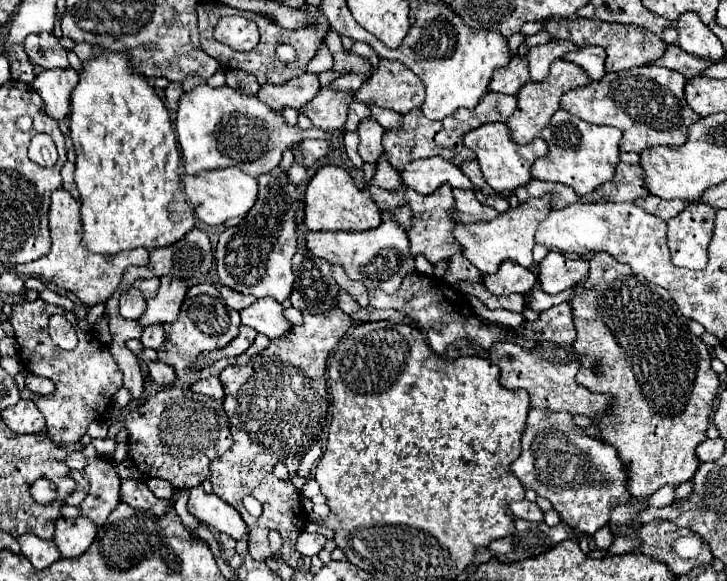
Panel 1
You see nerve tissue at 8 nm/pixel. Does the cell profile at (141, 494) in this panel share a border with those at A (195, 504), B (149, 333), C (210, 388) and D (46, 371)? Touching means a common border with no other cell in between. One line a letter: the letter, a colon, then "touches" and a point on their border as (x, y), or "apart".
A: apart
B: apart
C: apart
D: apart

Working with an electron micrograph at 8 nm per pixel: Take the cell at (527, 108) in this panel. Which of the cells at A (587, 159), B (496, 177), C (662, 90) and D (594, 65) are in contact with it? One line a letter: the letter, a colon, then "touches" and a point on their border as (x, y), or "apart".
A: touches (549, 122)
B: touches (515, 142)
C: touches (570, 89)
D: touches (579, 67)

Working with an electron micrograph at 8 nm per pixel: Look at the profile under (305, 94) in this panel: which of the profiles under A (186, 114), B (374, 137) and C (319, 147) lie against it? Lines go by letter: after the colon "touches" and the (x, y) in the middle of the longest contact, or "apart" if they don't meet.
A: touches (266, 103)
B: apart
C: apart

